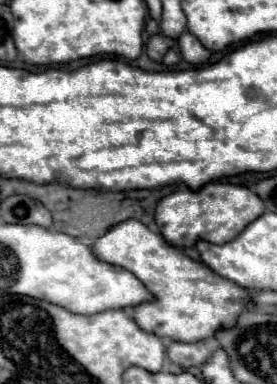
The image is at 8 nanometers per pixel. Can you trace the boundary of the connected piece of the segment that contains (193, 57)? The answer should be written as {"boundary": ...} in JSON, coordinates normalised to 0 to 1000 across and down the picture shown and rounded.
{"boundary":[[[661,83],[646,99],[639,99],[639,115],[646,115],[646,135],[653,146],[690,161],[690,167],[733,167],[747,161],[755,151],[755,130],[682,83]]]}

